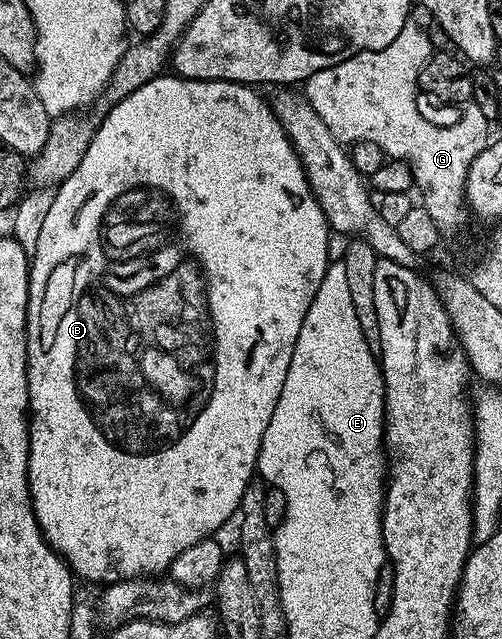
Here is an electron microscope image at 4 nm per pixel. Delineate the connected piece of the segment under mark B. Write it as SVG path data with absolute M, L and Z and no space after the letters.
M160 74L160 75L157 75L157 76L154 76L154 78L153 78L153 79L151 79L151 80L150 80L150 81L149 81L149 82L145 82L145 83L144 83L144 84L143 84L143 85L141 85L141 86L140 86L140 87L139 87L139 88L138 88L138 89L137 89L137 90L133 90L133 94L129 94L129 95L128 95L128 96L126 96L126 97L125 97L125 98L121 98L121 99L120 99L120 100L116 100L116 101L114 101L114 103L112 103L112 104L111 104L111 105L110 105L110 107L111 107L111 109L109 109L109 110L108 110L108 112L107 112L107 117L105 117L105 118L104 118L104 120L103 120L103 121L102 121L102 120L101 120L101 119L100 119L100 120L99 120L99 121L98 121L98 124L97 124L97 127L96 127L96 129L95 129L95 137L94 137L94 138L92 138L92 140L91 140L91 141L90 141L90 142L89 142L89 146L88 146L88 147L87 147L87 149L86 149L86 150L85 150L85 158L81 158L81 162L80 162L80 163L79 163L79 165L78 165L78 166L77 166L77 170L73 170L73 174L69 174L69 178L65 178L65 179L64 179L64 180L63 180L63 182L62 182L62 184L60 184L60 185L58 185L58 187L56 187L56 188L55 188L55 189L54 189L54 194L55 194L55 197L54 197L54 198L53 198L53 206L49 206L49 215L48 215L48 216L47 216L47 217L45 217L45 223L43 223L43 224L42 224L42 225L41 225L41 235L40 235L40 236L39 236L39 237L38 237L38 238L37 238L37 250L36 250L36 251L35 251L35 252L34 252L34 253L33 253L33 255L32 255L32 256L31 256L31 257L30 257L30 262L31 262L31 281L30 281L30 282L29 282L29 302L28 302L28 303L27 303L27 389L28 389L28 390L29 390L29 398L30 398L30 399L31 399L31 403L30 403L30 405L29 405L29 427L30 427L30 430L31 430L31 433L30 433L30 434L29 434L29 466L28 466L28 467L27 467L27 477L28 477L28 478L29 478L29 490L30 490L30 491L31 491L31 505L32 505L32 506L33 506L33 510L34 510L34 511L35 511L35 517L36 517L36 518L37 518L37 522L38 522L38 523L39 523L39 528L40 528L40 530L41 530L41 531L42 531L42 532L43 532L43 537L45 537L45 539L47 539L47 544L48 544L48 546L50 546L50 547L51 547L51 548L52 548L52 549L53 549L53 551L55 551L55 553L56 553L56 554L58 554L58 555L59 555L59 556L62 556L62 557L63 557L63 561L64 561L64 562L66 562L66 563L67 563L67 567L68 567L68 568L70 568L70 569L71 569L71 571L72 571L72 573L74 573L74 575L75 575L75 576L76 576L76 577L78 577L78 579L79 579L79 580L80 580L80 581L82 581L82 580L81 580L81 579L83 579L83 580L96 580L96 582L97 582L97 583L99 583L99 586L106 586L106 585L108 585L108 584L115 584L115 583L116 583L116 582L117 582L117 581L118 581L118 580L134 580L134 579L136 579L136 578L155 578L155 577L158 577L158 576L159 576L159 575L160 575L160 574L163 574L163 573L166 573L166 572L167 572L167 571L168 571L168 569L170 569L170 567L171 567L171 563L172 563L172 562L173 562L173 558L177 558L177 554L181 554L181 550L187 550L187 549L188 549L188 548L189 548L189 546L193 546L193 545L194 545L194 544L196 544L196 543L197 543L197 542L199 542L199 541L201 541L201 540L205 540L205 539L208 539L208 538L211 538L211 537L214 537L214 536L215 536L215 535L216 535L216 533L215 533L215 531L217 531L217 530L218 530L218 528L219 528L219 527L221 527L221 526L222 526L222 524L223 524L223 523L225 523L225 522L226 522L226 520L227 520L227 519L229 519L229 518L230 518L230 516L231 516L231 519L232 519L232 517L234 517L234 516L235 516L235 515L236 515L236 513L238 513L238 510L239 510L239 503L240 503L240 502L241 502L241 498L242 498L242 497L243 497L243 495L244 495L244 494L245 494L245 490L246 490L246 489L247 489L247 485L248 485L248 484L250 484L250 483L252 483L252 480L253 480L253 473L254 473L254 472L255 472L255 471L256 471L256 468L257 468L257 465L258 465L258 462L259 462L259 451L260 451L260 450L261 450L261 438L265 438L265 426L269 426L269 418L273 418L273 406L277 406L277 398L278 398L278 397L279 397L279 395L280 395L280 394L281 394L281 386L285 386L285 374L289 374L289 362L290 362L290 361L291 361L291 359L292 359L292 358L293 358L293 346L294 346L294 345L295 345L295 343L296 343L296 342L297 342L297 334L301 334L301 322L305 322L305 314L306 314L306 313L307 313L307 311L308 311L308 310L309 310L309 306L310 306L310 305L311 305L311 303L312 303L312 302L313 302L313 298L314 298L314 297L315 297L315 295L316 295L316 294L317 294L317 286L321 286L321 278L325 278L325 274L326 274L326 273L327 273L327 265L328 265L328 263L329 263L329 257L327 257L327 251L329 251L329 250L330 250L330 248L331 248L331 236L332 236L332 233L331 233L331 232L330 232L330 231L329 231L329 225L328 225L328 223L327 223L327 219L326 219L326 218L325 218L325 214L324 214L324 213L323 213L323 211L322 211L322 210L321 210L321 206L320 206L320 205L319 205L319 203L318 203L318 202L317 202L317 198L316 198L316 197L315 197L315 196L314 196L314 194L312 194L312 192L311 192L311 187L310 187L310 186L309 186L309 182L308 182L308 181L307 181L307 175L306 175L306 174L305 174L305 170L304 170L304 169L303 169L303 164L302 164L302 162L301 162L301 161L300 161L300 160L299 160L299 155L298 155L298 154L296 154L296 152L295 152L295 148L294 148L294 146L293 146L293 145L292 145L292 144L291 144L291 140L290 140L290 138L289 138L289 137L288 137L288 136L287 136L287 135L286 135L286 134L285 134L285 130L284 130L284 129L283 129L283 127L282 127L282 126L281 126L281 122L280 122L280 121L279 121L279 119L278 119L278 118L277 118L277 114L276 114L276 113L275 113L275 111L273 111L273 110L272 110L272 109L271 109L271 105L270 105L270 103L269 103L269 100L268 100L268 97L267 97L267 96L266 96L266 95L265 95L265 96L264 96L264 97L263 97L263 96L258 96L258 94L257 94L257 93L255 93L255 92L258 92L258 91L256 91L256 89L255 89L255 88L254 88L254 87L252 87L252 85L250 85L250 84L234 84L234 82L232 82L232 80L187 80L187 79L185 79L185 77L183 77L183 76L177 76L177 75L174 75L174 74Z

